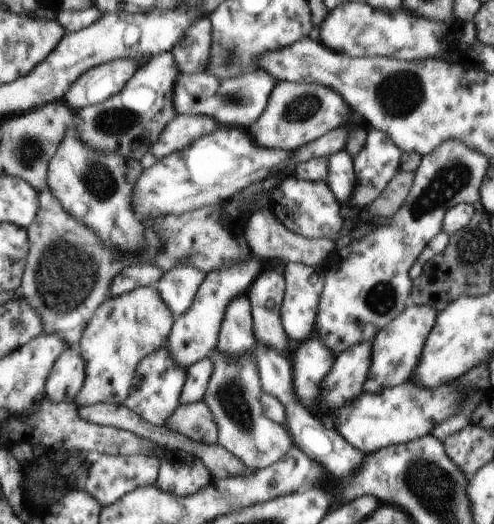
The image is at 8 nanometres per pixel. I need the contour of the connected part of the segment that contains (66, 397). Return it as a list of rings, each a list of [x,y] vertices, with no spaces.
[[[71,345],[49,375],[46,395],[53,403],[73,403],[85,388],[86,363],[80,345]]]

